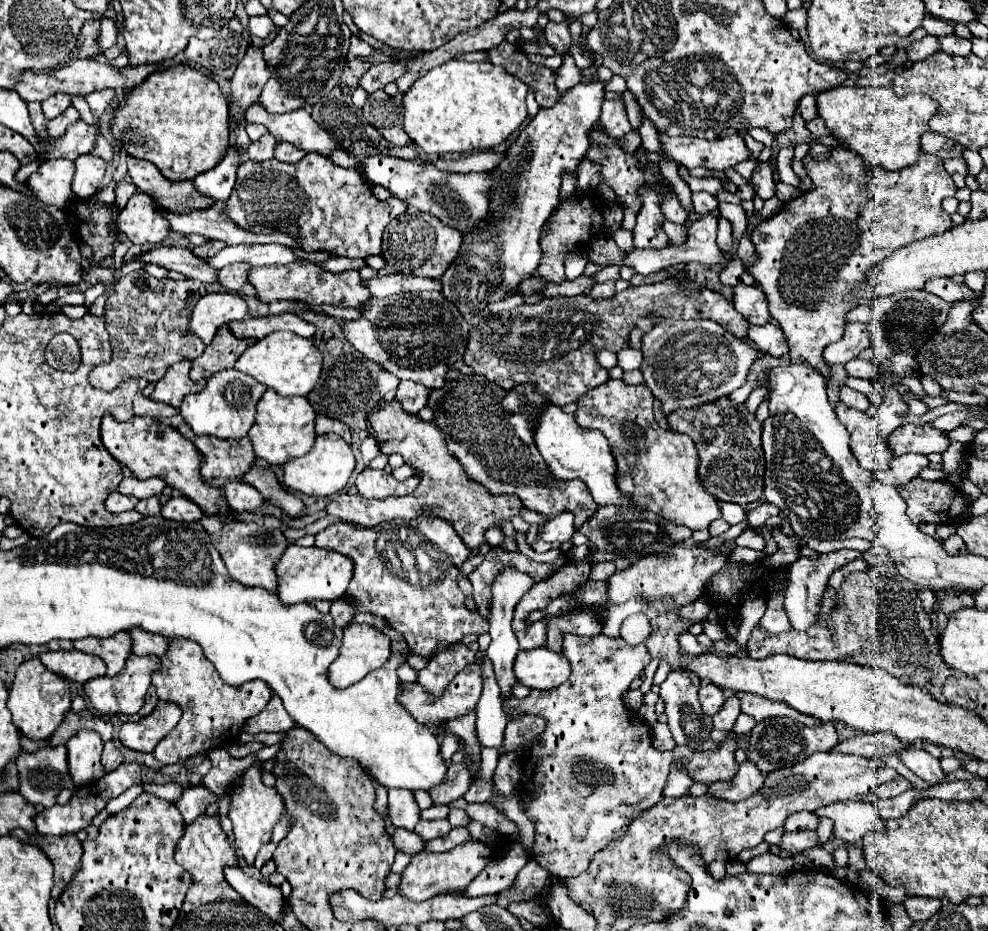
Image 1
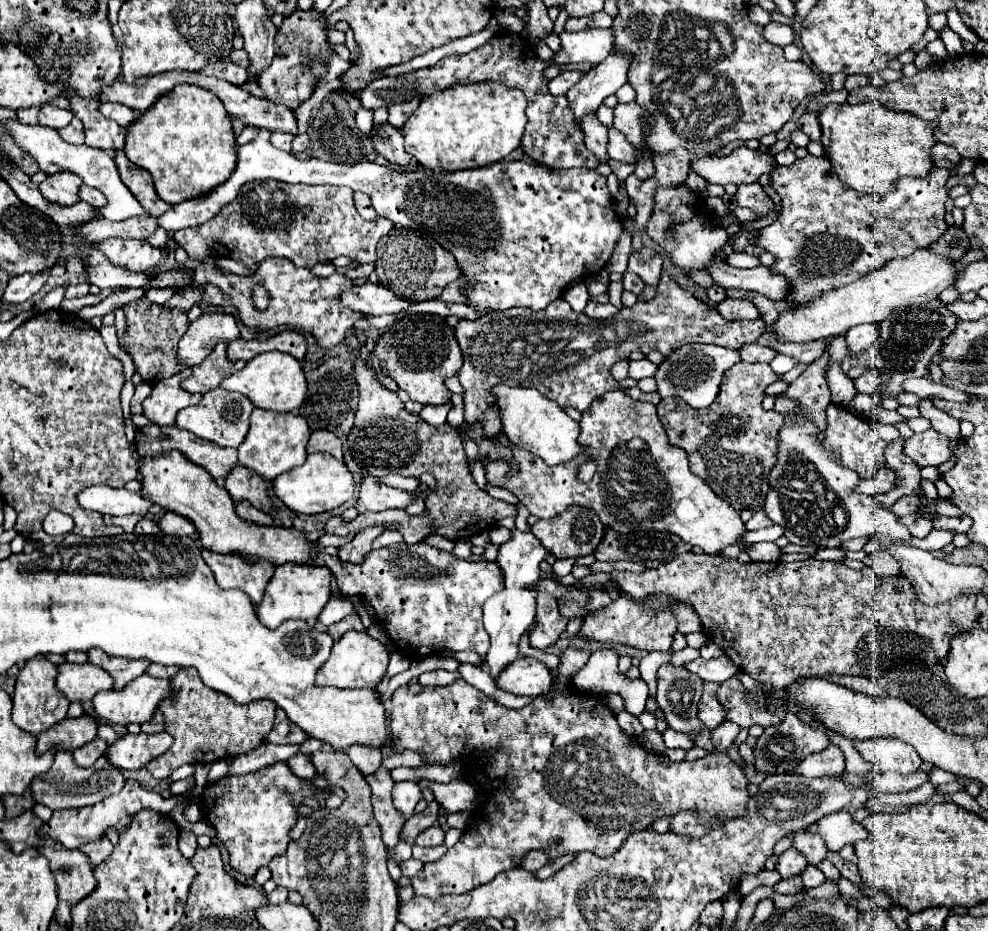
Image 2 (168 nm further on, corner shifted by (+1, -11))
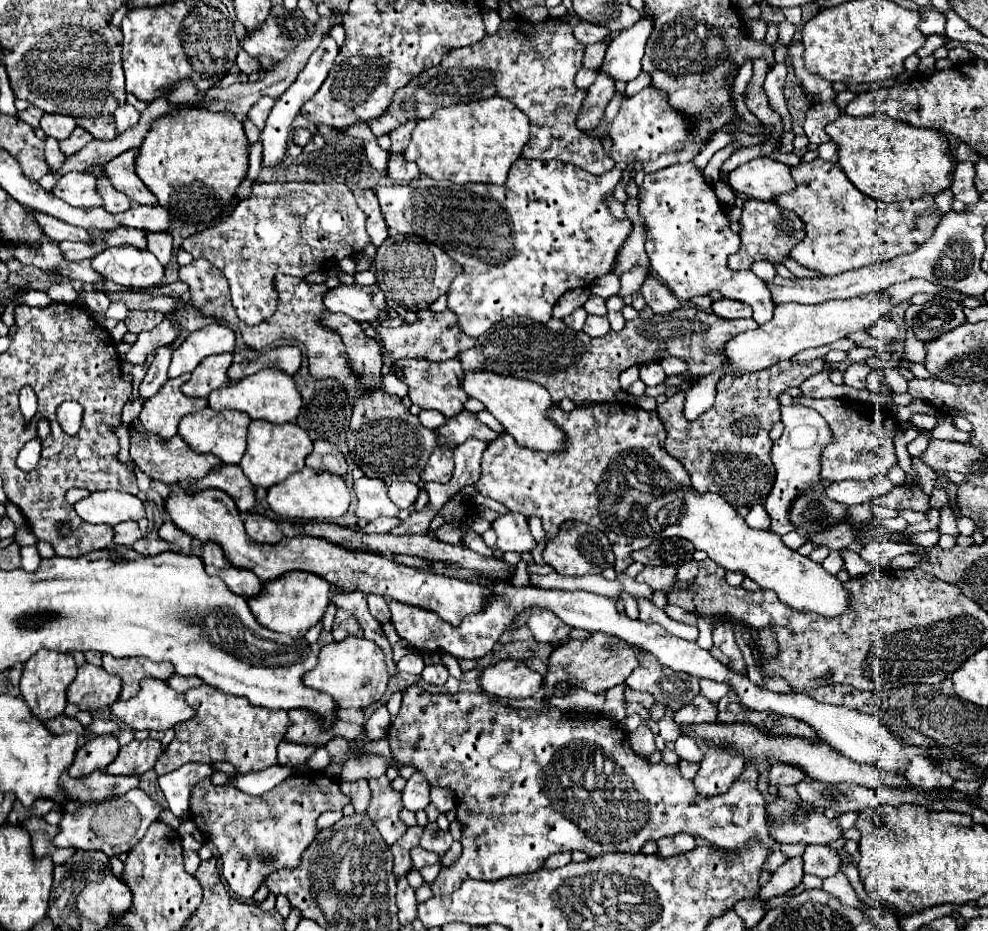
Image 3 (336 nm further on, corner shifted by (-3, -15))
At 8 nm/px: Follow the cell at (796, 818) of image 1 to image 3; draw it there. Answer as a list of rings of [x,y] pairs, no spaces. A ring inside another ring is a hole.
[[[807,845],[803,861],[805,861],[805,867],[803,867],[805,873],[817,875],[821,879],[839,873],[839,867],[841,867],[839,853],[827,845]]]

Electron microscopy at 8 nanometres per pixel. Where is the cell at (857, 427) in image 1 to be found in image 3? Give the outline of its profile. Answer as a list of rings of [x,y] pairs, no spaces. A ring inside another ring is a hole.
[[[781,393],[779,395],[779,403],[781,405],[803,405],[803,407],[811,407],[811,409],[815,409],[827,423],[829,423],[829,427],[831,427],[831,443],[823,449],[823,453],[821,453],[821,473],[819,473],[819,479],[821,481],[841,481],[841,479],[871,479],[873,475],[879,475],[879,473],[887,473],[895,463],[897,463],[897,455],[895,455],[895,447],[893,447],[893,439],[895,439],[895,431],[897,431],[897,421],[893,419],[893,417],[889,417],[889,411],[887,411],[887,417],[885,417],[885,407],[881,407],[881,405],[865,405],[865,403],[853,403],[853,401],[807,401],[807,397],[805,395],[801,395],[801,397],[791,397],[789,393]]]

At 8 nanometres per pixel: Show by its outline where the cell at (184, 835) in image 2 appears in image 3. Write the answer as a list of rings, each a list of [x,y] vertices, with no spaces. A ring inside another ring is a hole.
[[[185,851],[183,859],[185,859],[185,871],[187,871],[189,875],[195,875],[195,871],[197,871],[197,867],[199,867],[199,863],[201,863],[199,855],[193,853],[193,851]]]

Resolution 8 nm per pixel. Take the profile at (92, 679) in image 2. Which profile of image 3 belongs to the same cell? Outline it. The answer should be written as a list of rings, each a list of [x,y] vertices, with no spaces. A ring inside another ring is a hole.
[[[85,663],[67,689],[67,701],[75,703],[81,711],[97,711],[115,703],[119,693],[121,679],[117,675],[109,675],[103,667]]]

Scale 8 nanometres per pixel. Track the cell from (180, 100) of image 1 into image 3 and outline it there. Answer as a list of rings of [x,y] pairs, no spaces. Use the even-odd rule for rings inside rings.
[[[171,111],[169,119],[157,119],[149,129],[145,143],[135,159],[135,171],[141,181],[157,197],[159,205],[169,211],[173,219],[179,219],[189,225],[211,223],[229,213],[237,187],[247,175],[249,161],[249,143],[243,131],[241,121],[235,115],[211,113],[211,111]]]

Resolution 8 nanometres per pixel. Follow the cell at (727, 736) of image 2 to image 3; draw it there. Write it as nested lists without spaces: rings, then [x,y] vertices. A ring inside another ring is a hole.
[[[707,751],[693,785],[701,797],[721,795],[729,791],[743,767],[745,759],[737,759],[737,755],[725,755],[725,751]]]

